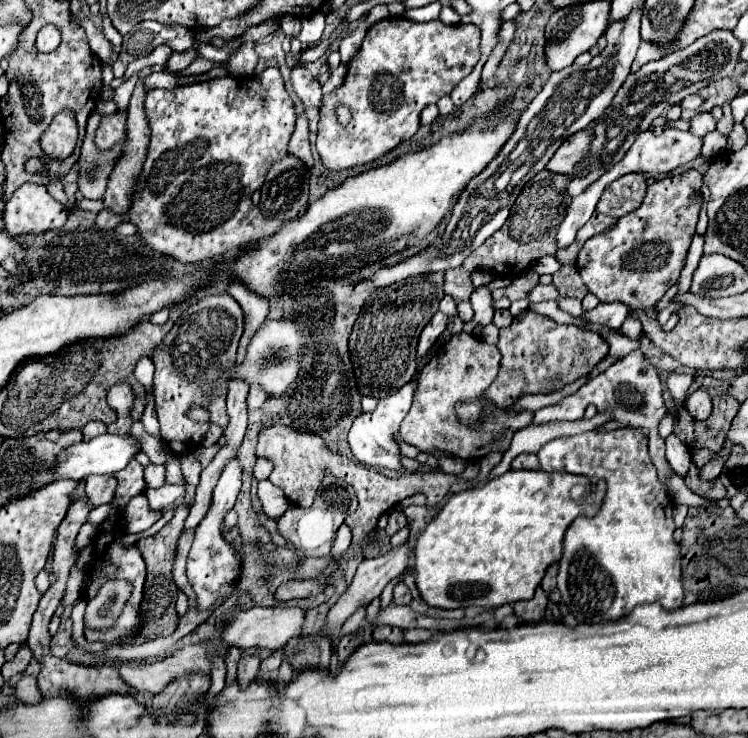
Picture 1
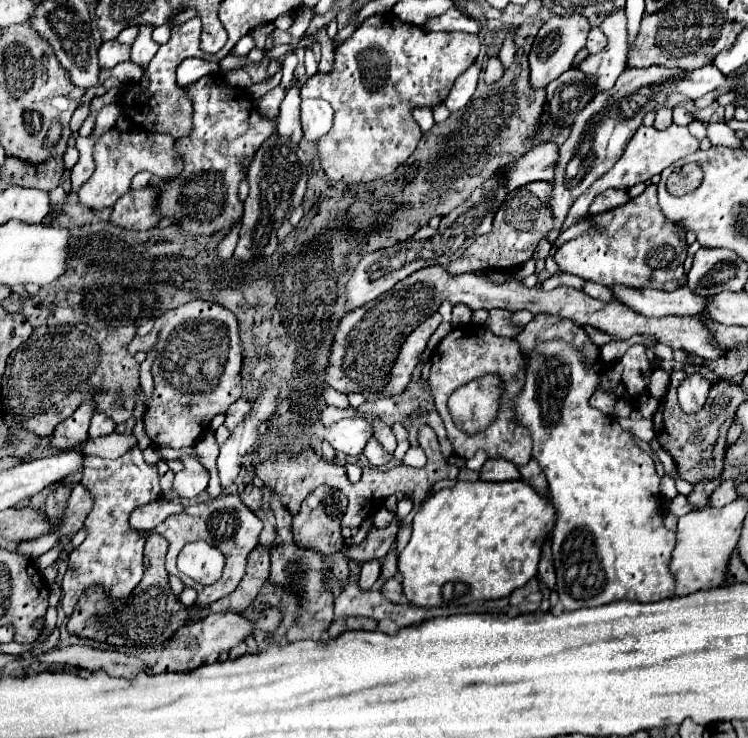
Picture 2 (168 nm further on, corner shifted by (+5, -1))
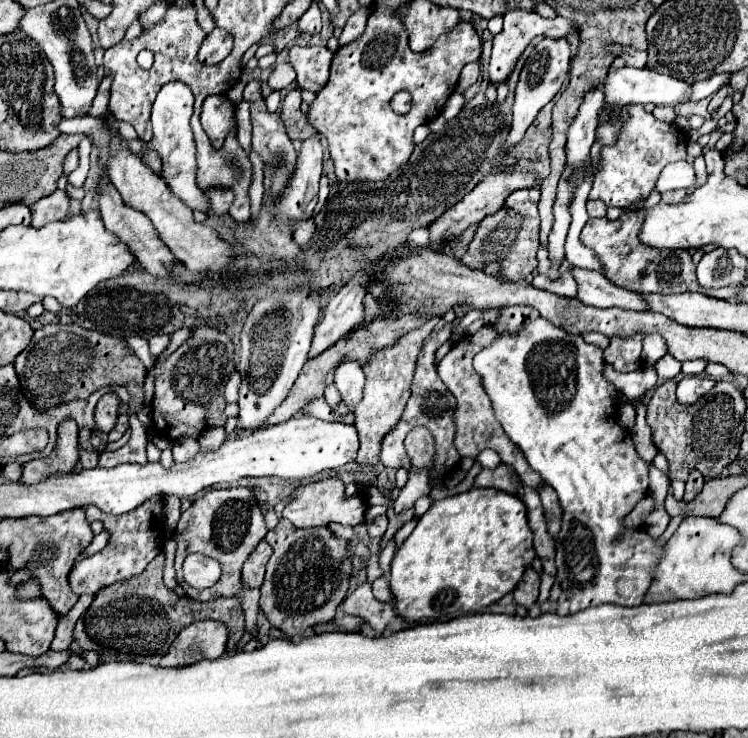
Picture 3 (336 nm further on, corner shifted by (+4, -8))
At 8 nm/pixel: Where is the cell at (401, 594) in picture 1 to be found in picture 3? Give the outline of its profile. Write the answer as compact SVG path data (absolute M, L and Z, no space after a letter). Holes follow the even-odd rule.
M380 576L378 580L374 580L372 590L374 590L374 596L376 596L380 602L392 602L392 600L394 600L394 596L392 596L392 592L390 592L390 584L388 584L388 580L386 580L384 576Z

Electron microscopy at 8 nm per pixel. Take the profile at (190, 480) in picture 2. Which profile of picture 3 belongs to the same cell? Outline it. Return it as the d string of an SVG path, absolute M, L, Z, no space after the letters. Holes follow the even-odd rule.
M194 438L178 440L178 442L174 444L174 448L172 448L172 452L174 452L174 462L182 464L182 462L186 462L186 460L194 458L194 456L198 454L198 450L200 450L198 440L194 440Z

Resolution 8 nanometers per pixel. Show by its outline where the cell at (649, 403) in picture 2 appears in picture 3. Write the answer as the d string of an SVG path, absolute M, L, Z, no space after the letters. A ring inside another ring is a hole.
M604 364L602 374L610 380L610 384L622 392L630 402L638 402L640 398L648 396L648 392L656 386L656 372L654 366L648 366L638 372L618 372L612 364Z

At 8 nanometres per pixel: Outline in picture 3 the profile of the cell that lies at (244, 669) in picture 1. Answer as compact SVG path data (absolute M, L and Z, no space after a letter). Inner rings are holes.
M230 488L230 490L212 490L206 492L202 498L198 498L186 512L182 512L180 522L174 530L174 540L176 540L176 580L178 584L184 588L186 595L194 600L208 602L220 597L237 596L242 602L242 608L245 616L245 631L250 632L257 637L257 615L260 610L259 588L247 588L242 586L240 580L240 568L244 564L244 560L254 552L254 548L258 546L260 540L264 540L268 528L266 522L262 518L260 506L252 494L250 488ZM192 552L202 552L210 558L216 558L218 562L222 562L222 578L216 582L216 586L203 590L195 589L182 578L182 562L188 554Z

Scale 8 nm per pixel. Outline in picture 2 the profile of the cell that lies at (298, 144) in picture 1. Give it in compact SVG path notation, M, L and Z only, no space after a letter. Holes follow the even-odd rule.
M289 87L285 93L285 99L281 103L281 113L277 117L277 131L285 137L289 137L293 143L299 143L303 137L301 121L299 121L299 89Z

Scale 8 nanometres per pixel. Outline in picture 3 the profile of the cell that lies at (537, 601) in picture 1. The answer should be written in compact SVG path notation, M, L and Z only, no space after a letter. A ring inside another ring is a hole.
M528 568L524 578L520 580L520 584L512 592L514 602L524 608L530 608L538 600L538 586L540 586L540 576L532 568Z

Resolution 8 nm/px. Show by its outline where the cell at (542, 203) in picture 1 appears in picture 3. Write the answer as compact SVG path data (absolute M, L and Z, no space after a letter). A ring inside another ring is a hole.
M524 188L512 192L504 206L486 216L476 234L470 242L466 254L462 256L462 262L470 268L482 270L486 274L502 274L510 282L518 282L532 274L536 270L536 252L538 252L538 232L540 232L540 216L538 216L538 202L540 202L540 190L538 188Z

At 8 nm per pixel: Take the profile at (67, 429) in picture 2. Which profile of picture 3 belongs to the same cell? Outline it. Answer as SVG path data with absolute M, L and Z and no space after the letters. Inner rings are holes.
M106 394L98 400L96 404L96 410L94 410L94 424L96 424L96 430L100 432L110 432L114 428L114 420L118 418L116 414L116 408L120 404L120 398L116 394Z

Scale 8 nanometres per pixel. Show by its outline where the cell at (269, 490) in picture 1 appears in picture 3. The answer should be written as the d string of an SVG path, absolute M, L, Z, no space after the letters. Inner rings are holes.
M284 518L272 532L266 534L264 540L274 550L266 564L266 578L260 588L260 608L264 610L268 622L290 638L300 638L310 626L330 622L346 596L352 572L346 542L332 536L326 526L296 528Z

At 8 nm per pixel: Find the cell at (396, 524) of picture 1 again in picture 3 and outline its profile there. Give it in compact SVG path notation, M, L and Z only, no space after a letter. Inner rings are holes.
M382 514L382 516L378 516L378 518L368 526L368 534L370 534L372 538L380 538L380 536L386 532L386 528L388 528L388 518L386 518L386 514Z

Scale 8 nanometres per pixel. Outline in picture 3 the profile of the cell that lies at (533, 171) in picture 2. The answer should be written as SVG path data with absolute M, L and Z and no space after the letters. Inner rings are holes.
M534 170L528 172L498 172L498 174L490 174L486 176L486 180L482 180L470 194L466 194L458 204L454 204L452 208L448 208L438 220L434 220L434 224L430 224L430 242L440 242L440 240L448 240L450 236L456 238L460 236L468 226L478 224L480 220L484 220L488 214L498 212L498 208L502 208L502 202L506 202L506 196L510 196L510 192L520 190L520 188L536 188L540 184L540 176Z

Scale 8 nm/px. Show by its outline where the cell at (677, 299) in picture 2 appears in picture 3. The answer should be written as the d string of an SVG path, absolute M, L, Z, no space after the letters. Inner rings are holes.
M574 268L572 276L578 282L578 300L582 300L586 306L626 308L626 310L638 310L638 312L648 310L648 304L642 294L616 286L600 272Z

